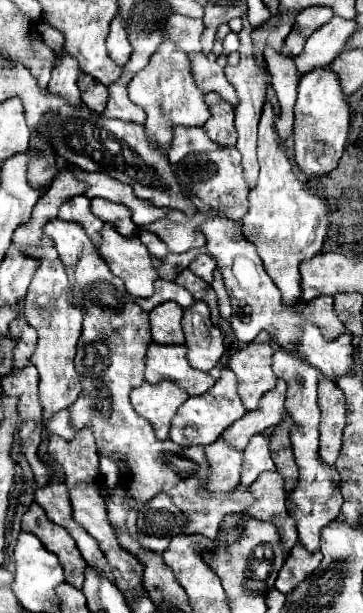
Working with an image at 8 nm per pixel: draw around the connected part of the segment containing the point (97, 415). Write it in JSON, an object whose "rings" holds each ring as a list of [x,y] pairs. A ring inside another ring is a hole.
{"rings":[[[56,217],[46,223],[44,233],[54,239],[54,247],[66,267],[72,297],[84,311],[84,329],[78,341],[78,353],[74,357],[82,393],[78,401],[68,407],[72,425],[76,429],[92,429],[98,453],[106,455],[118,465],[122,487],[130,491],[140,507],[152,497],[166,493],[188,517],[186,525],[182,527],[184,535],[200,533],[216,539],[222,517],[250,507],[254,497],[250,497],[246,487],[238,487],[228,495],[200,491],[198,485],[208,473],[204,447],[182,447],[170,439],[156,439],[152,425],[132,409],[128,395],[134,387],[144,383],[146,349],[152,341],[148,313],[144,313],[136,305],[134,297],[126,293],[122,279],[112,275],[80,223],[60,221]]]}

